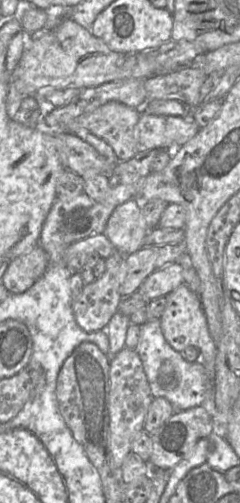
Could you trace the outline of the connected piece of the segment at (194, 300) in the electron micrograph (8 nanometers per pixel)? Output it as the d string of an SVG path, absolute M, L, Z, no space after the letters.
M182 284L167 294L165 298L165 309L160 317L160 324L164 338L169 345L179 353L189 346L198 348L201 354L198 357L197 362L204 365L208 373L212 375L212 381L214 381L217 348L216 343L209 332L200 296L190 290L185 284Z

